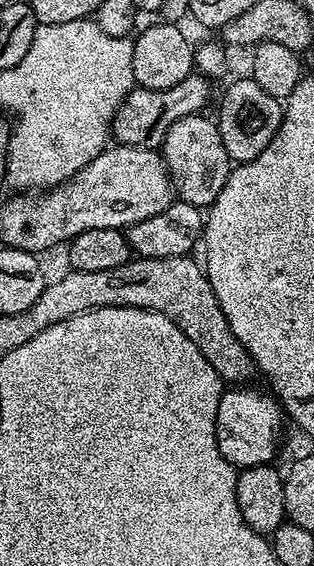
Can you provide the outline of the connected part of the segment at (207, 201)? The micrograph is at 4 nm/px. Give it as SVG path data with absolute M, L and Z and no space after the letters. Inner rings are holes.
M197 113L172 124L164 138L161 153L169 167L178 199L185 204L207 208L222 192L231 171L231 161L214 119Z

